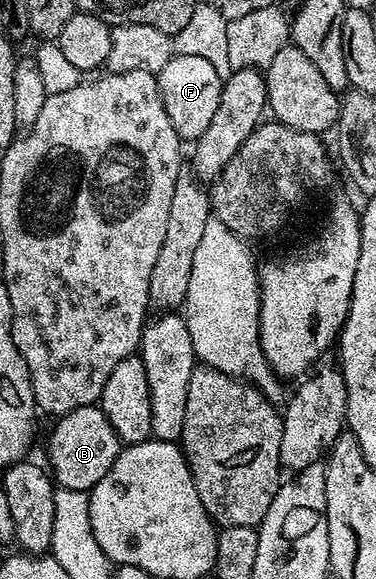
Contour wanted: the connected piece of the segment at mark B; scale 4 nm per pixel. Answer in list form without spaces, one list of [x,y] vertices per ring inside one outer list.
[[[96,404],[74,408],[74,412],[59,415],[55,422],[56,427],[48,438],[47,462],[55,485],[66,490],[91,492],[94,484],[110,472],[110,464],[114,464],[119,456],[122,449],[120,437],[114,428],[110,428],[110,422]]]

